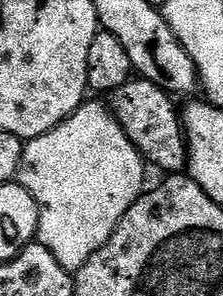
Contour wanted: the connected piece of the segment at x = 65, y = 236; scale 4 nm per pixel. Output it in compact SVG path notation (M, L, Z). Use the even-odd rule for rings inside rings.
M84 102L62 124L43 136L29 141L22 150L22 165L18 168L17 183L22 185L38 207L37 243L43 244L64 266L67 272L74 274L78 269L112 238L120 218L141 198L146 184L148 165L142 155L132 146L128 134L116 122L114 113L105 103L90 104Z

